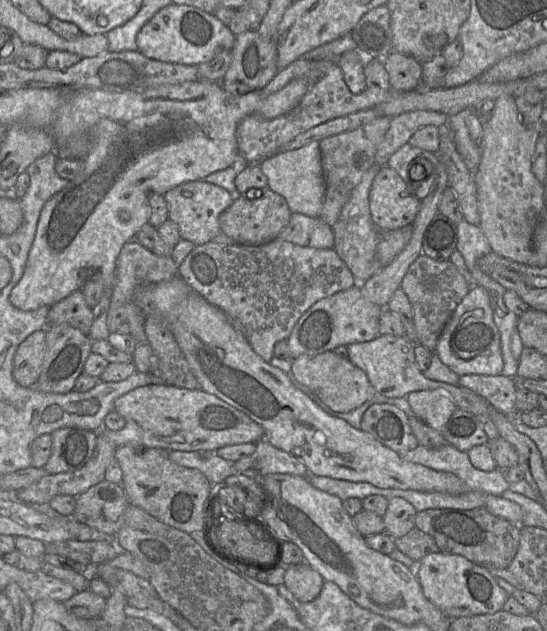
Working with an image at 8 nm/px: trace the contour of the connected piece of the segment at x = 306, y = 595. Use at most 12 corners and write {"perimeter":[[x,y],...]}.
{"perimeter":[[303,562],[286,567],[283,584],[301,602],[319,596],[324,582]]}

